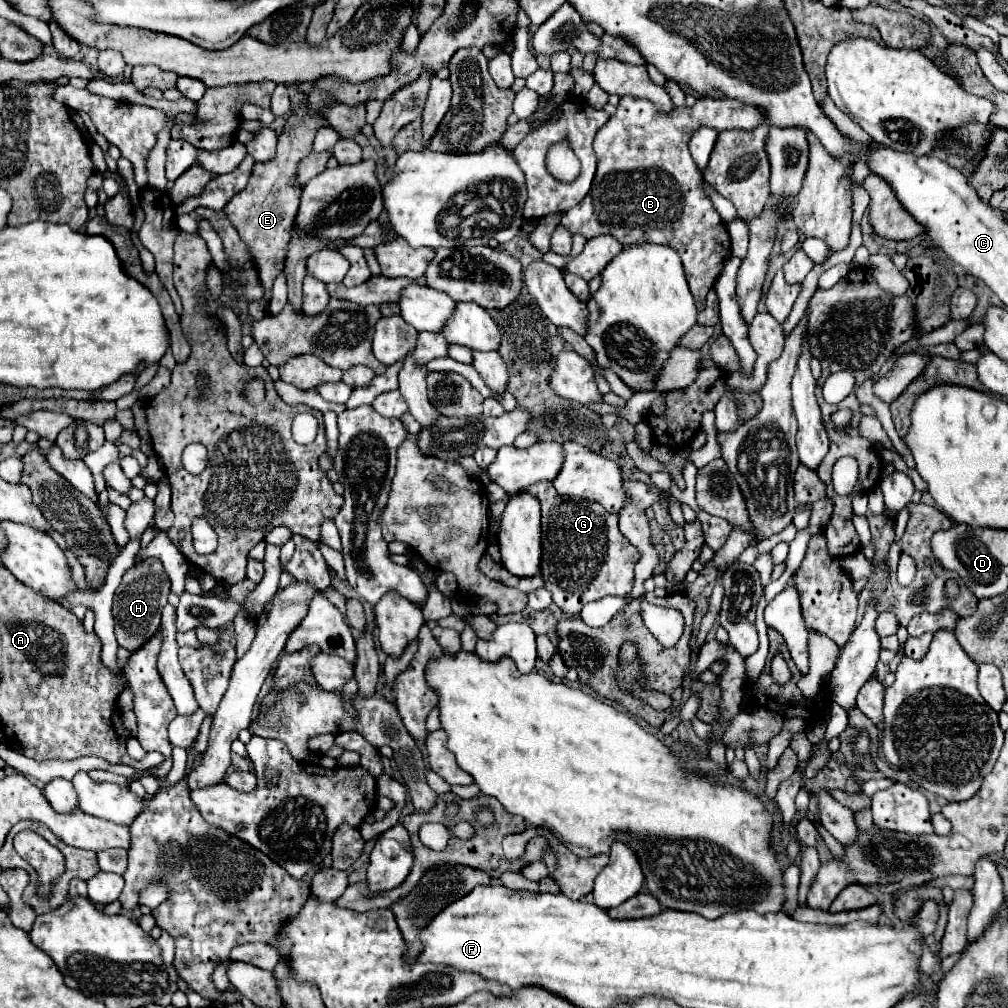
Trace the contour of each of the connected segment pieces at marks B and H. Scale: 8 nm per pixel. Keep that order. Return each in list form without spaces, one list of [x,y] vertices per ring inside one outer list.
[[[622,97],[616,113],[594,139],[598,171],[592,191],[582,199],[582,203],[578,203],[578,207],[562,215],[562,225],[572,233],[584,235],[586,239],[608,233],[622,245],[656,243],[676,249],[682,257],[696,307],[702,309],[706,303],[706,293],[712,289],[724,269],[724,259],[730,259],[732,251],[728,229],[722,219],[718,221],[718,211],[702,189],[702,173],[688,151],[688,141],[694,129],[702,125],[716,131],[752,131],[760,123],[766,123],[764,115],[760,115],[756,107],[736,103],[736,99],[716,101],[706,97],[698,99],[694,107],[660,113],[650,101]]]
[[[150,557],[124,573],[120,587],[114,593],[114,607],[112,607],[112,615],[116,621],[114,633],[118,645],[134,653],[144,643],[148,643],[148,639],[154,637],[154,633],[160,627],[162,607],[168,603],[168,593],[170,593],[170,579],[164,571],[162,561],[156,557]]]

